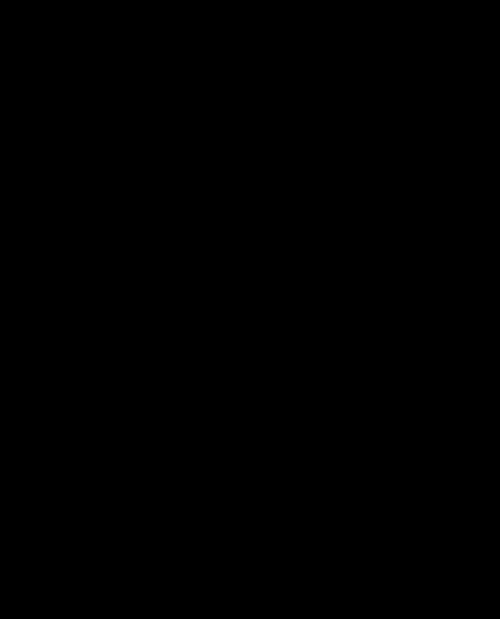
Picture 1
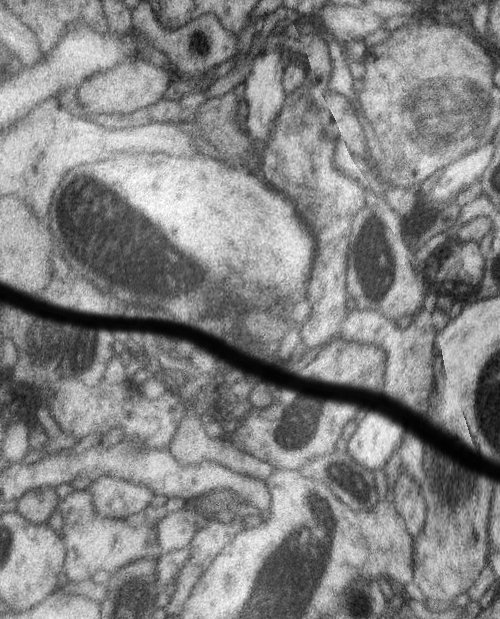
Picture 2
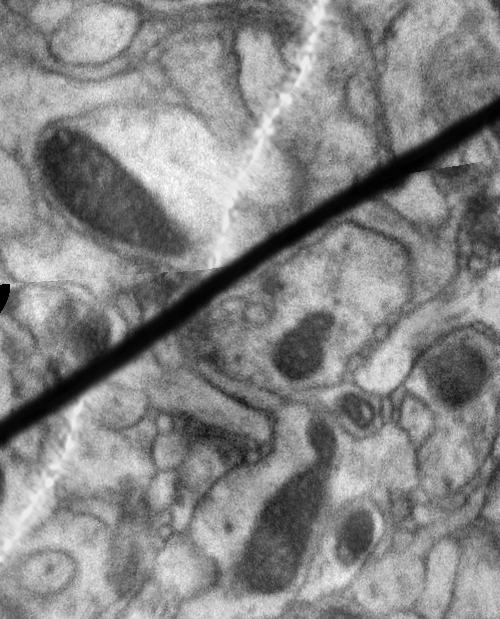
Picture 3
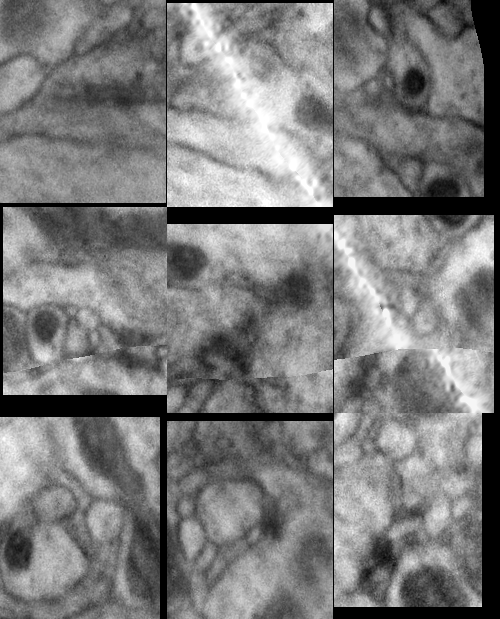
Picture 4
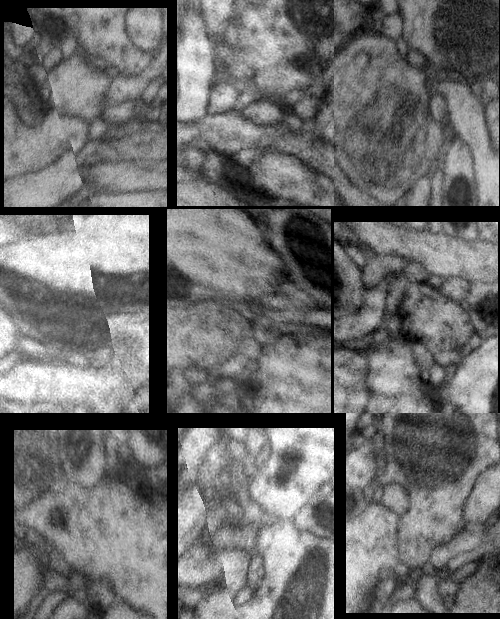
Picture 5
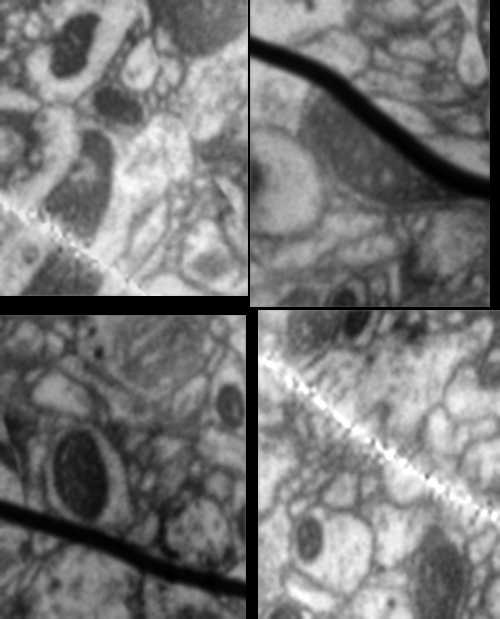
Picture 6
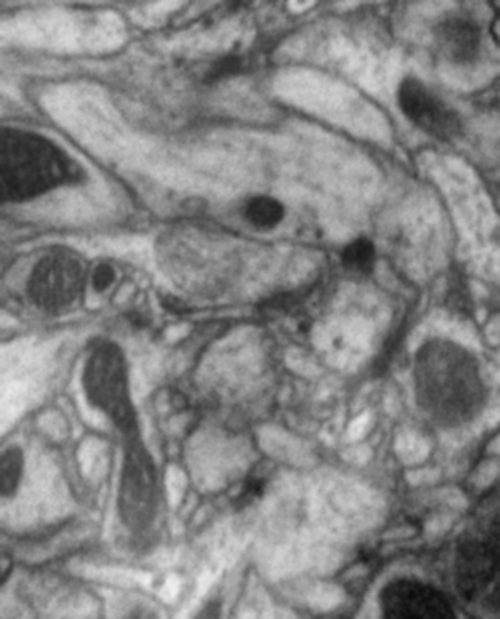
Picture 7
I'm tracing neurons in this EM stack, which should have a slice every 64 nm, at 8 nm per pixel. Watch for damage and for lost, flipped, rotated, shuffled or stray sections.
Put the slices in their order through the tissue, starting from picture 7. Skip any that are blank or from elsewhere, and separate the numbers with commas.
7, 4, 5, 6, 2, 3

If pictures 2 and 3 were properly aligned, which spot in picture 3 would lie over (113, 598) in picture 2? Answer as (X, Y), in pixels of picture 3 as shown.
(116, 516)

